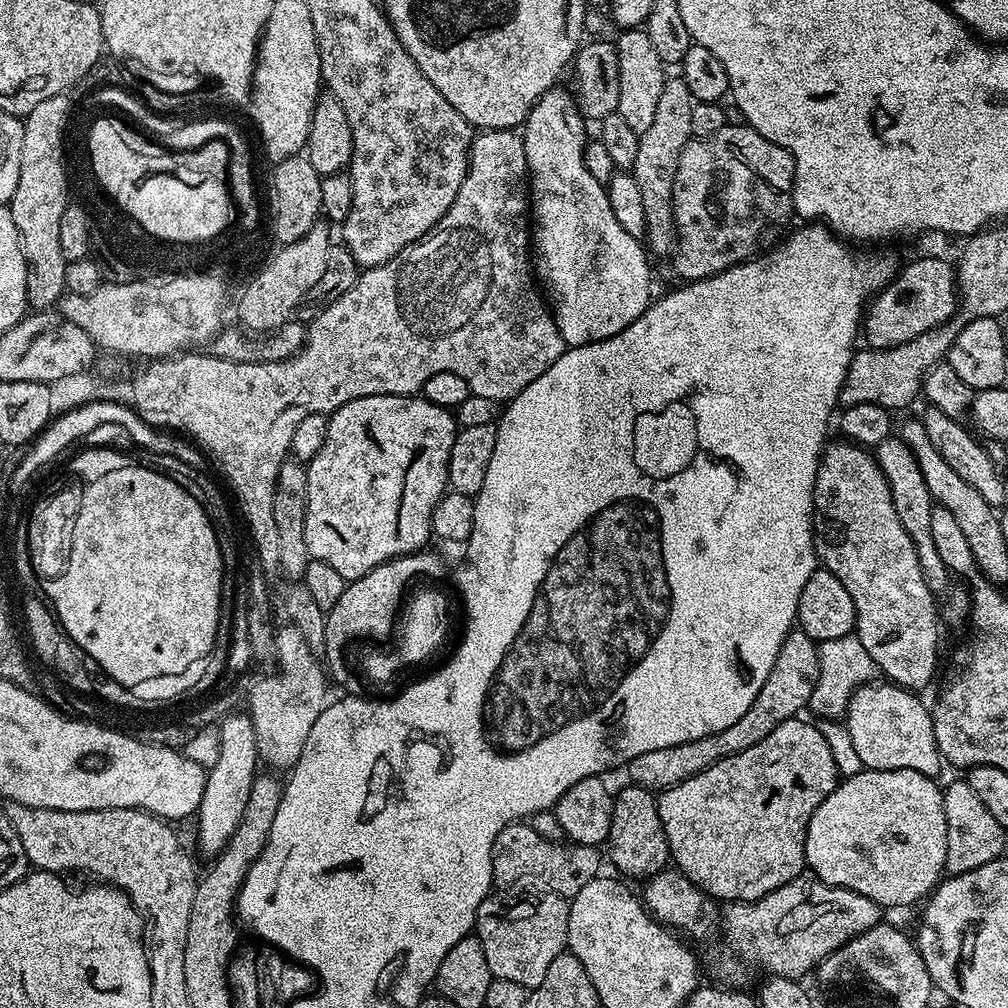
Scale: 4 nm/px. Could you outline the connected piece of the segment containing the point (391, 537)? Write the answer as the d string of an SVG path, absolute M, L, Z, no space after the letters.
M423 395L414 396L367 396L366 398L354 398L354 402L346 402L342 407L328 416L328 429L326 430L326 442L322 442L322 450L312 460L307 461L308 469L308 501L306 502L306 546L311 559L326 562L326 566L338 570L346 582L351 582L370 574L378 566L382 566L387 560L393 560L399 556L409 556L411 552L419 552L425 547L427 540L433 539L432 515L434 506L444 496L448 488L448 463L450 462L450 450L454 446L454 438L458 431L455 415L449 409L438 406L434 402L425 400Z

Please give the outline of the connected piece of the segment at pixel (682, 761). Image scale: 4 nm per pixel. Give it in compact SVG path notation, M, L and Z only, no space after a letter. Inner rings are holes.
M799 630L789 632L784 640L782 650L778 650L778 658L774 658L774 670L770 670L770 678L758 690L754 702L750 702L750 710L734 722L734 726L726 726L726 730L718 730L718 734L710 734L706 738L698 738L694 742L682 742L678 746L666 746L662 750L649 750L646 754L638 754L626 765L628 780L646 788L653 794L659 794L665 788L678 786L678 782L686 782L686 778L694 778L694 774L702 774L714 762L722 758L730 758L734 754L742 754L742 750L750 750L750 746L758 746L770 730L782 726L782 722L801 715L810 702L810 694L814 694L814 686L818 682L818 654L820 649L814 641Z

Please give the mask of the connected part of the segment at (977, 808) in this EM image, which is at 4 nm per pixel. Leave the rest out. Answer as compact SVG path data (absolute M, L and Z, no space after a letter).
M960 778L949 788L943 789L946 806L946 869L951 875L974 870L978 866L986 866L986 862L996 860L1005 855L1004 836L1006 829L998 826L998 821L991 816L986 805L970 790L967 779Z

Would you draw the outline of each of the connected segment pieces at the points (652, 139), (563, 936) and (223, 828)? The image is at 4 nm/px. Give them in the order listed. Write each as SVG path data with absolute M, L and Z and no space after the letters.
M665 79L654 122L650 125L650 130L639 133L638 154L630 169L634 182L638 182L638 191L642 194L642 207L646 209L643 239L646 241L647 251L653 257L671 257L676 247L676 223L672 209L674 174L678 174L678 158L682 158L682 150L693 139L692 119L694 106L698 103L690 94L690 86L686 86L684 79L675 79Z
M513 886L489 894L478 906L474 935L482 942L486 966L490 966L493 977L518 982L527 990L540 985L542 978L546 978L546 970L550 970L550 962L568 947L568 905L565 897L543 886Z
M229 714L220 720L218 731L220 733L218 762L214 762L214 766L207 769L200 811L194 820L194 823L200 827L196 832L196 840L208 858L220 853L234 834L234 830L238 830L238 822L242 822L246 802L250 799L250 786L258 775L256 735L252 717L247 714L241 714L241 716Z

